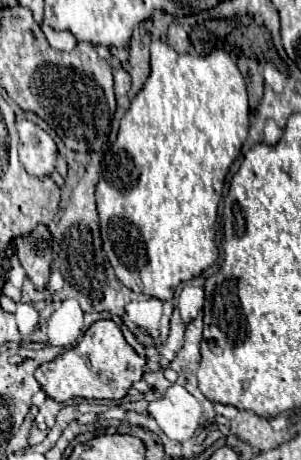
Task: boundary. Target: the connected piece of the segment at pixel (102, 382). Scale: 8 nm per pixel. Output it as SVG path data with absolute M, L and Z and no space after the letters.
M101 319L93 323L81 337L79 345L55 357L53 361L41 365L35 371L35 379L41 389L53 401L69 401L73 397L85 399L123 399L127 391L141 379L145 369L145 359L139 357L133 347L127 345L119 325L111 319Z

